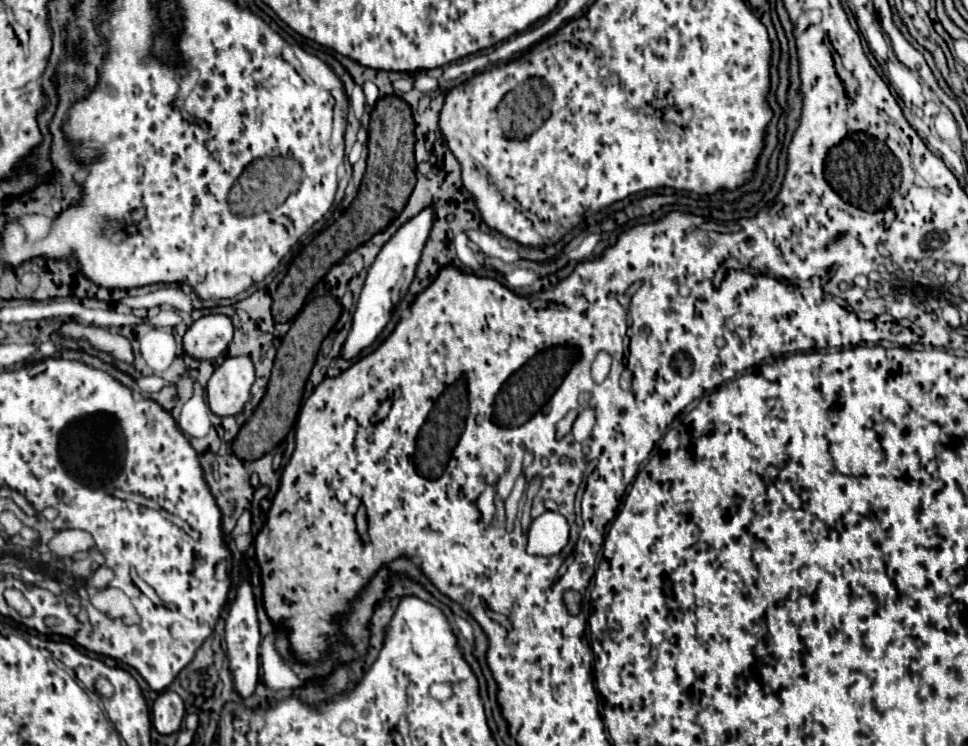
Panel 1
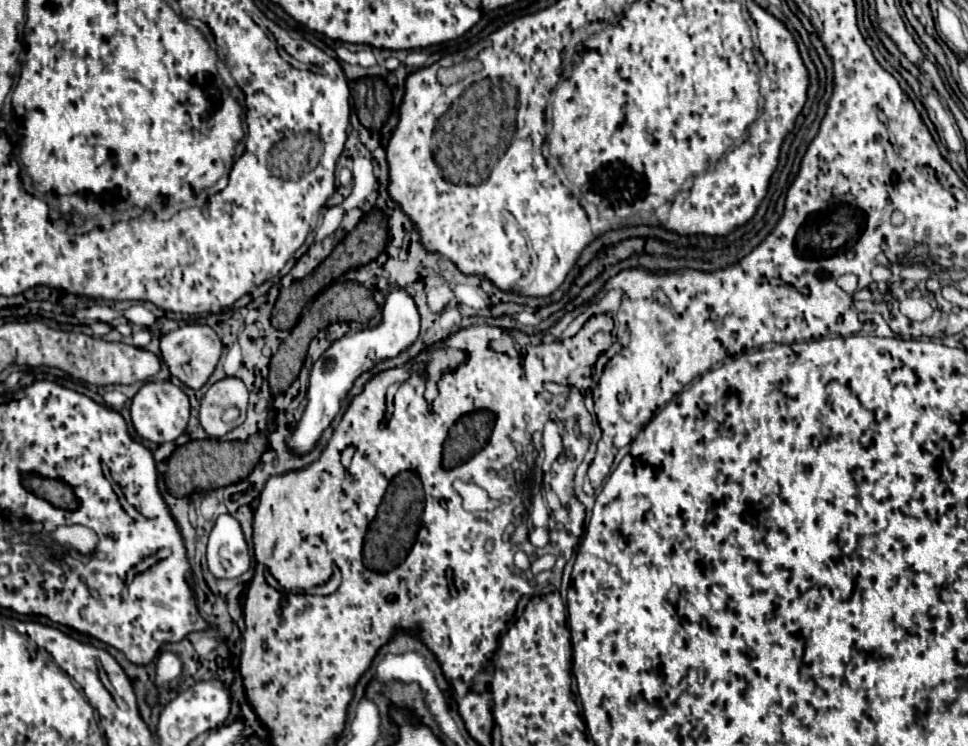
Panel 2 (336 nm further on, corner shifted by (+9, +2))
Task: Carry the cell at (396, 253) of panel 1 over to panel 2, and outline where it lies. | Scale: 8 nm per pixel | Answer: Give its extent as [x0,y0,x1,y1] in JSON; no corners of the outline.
[286,288,420,456]

